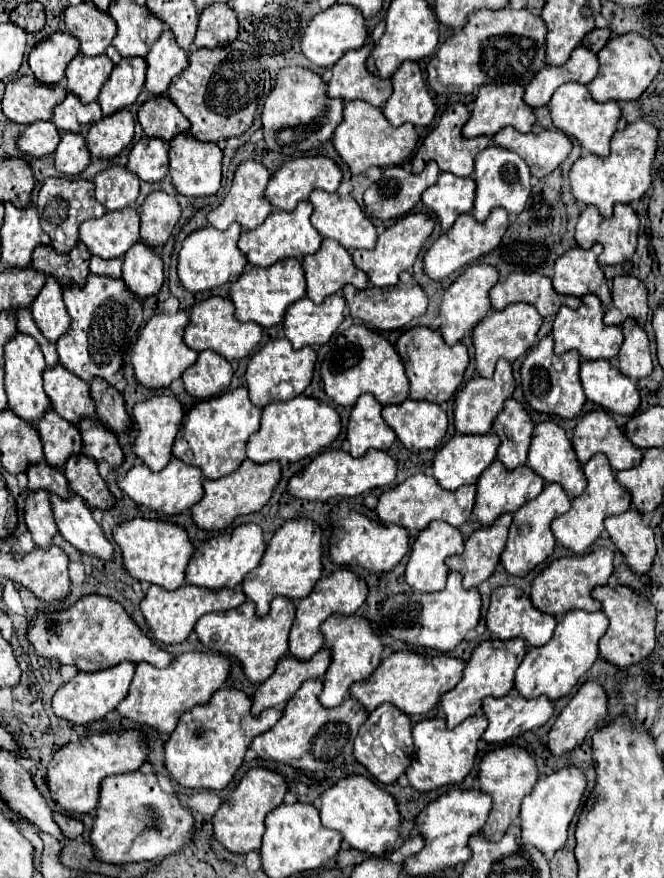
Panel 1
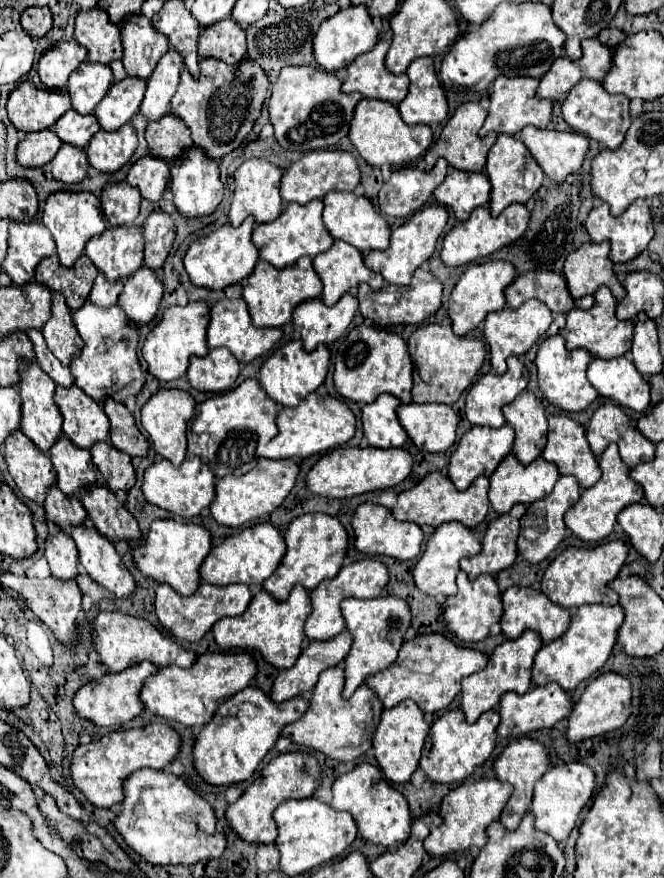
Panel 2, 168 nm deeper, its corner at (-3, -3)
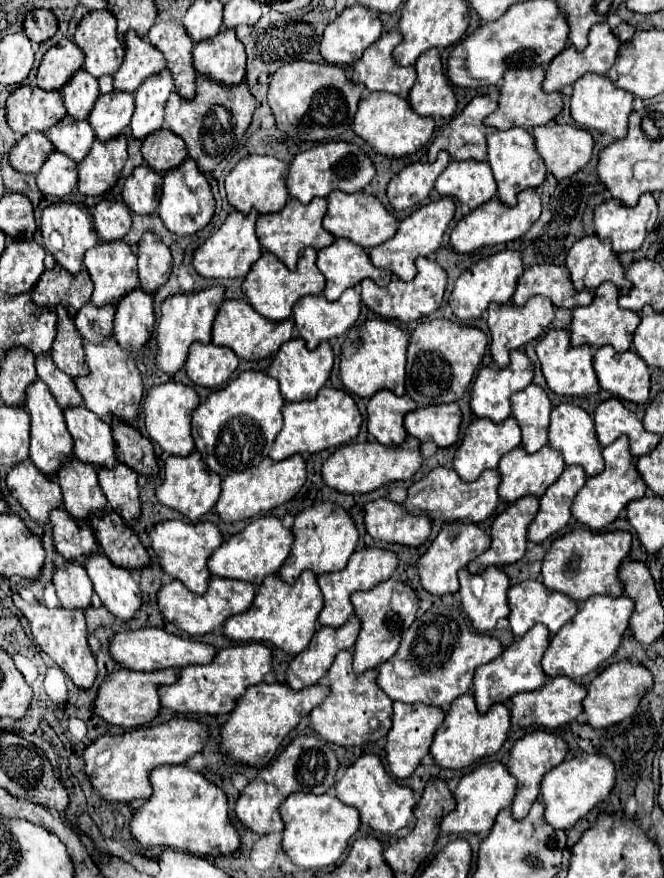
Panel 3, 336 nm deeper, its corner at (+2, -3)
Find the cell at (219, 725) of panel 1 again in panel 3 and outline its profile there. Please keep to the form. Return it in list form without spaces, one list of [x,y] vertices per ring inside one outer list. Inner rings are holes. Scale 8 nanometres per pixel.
[[[260,683],[246,691],[242,699],[238,699],[234,711],[230,713],[230,719],[222,727],[222,739],[220,747],[224,753],[228,753],[234,761],[246,763],[246,765],[266,765],[276,755],[282,739],[300,723],[302,717],[310,715],[318,703],[330,693],[328,685],[312,685],[300,691],[294,691],[286,683]]]

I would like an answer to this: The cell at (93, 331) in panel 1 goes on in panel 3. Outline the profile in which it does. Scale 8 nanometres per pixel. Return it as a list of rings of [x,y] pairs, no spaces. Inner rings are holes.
[[[112,337],[106,339],[102,345],[84,341],[84,351],[86,351],[86,365],[90,367],[90,375],[74,379],[78,391],[84,399],[84,407],[102,419],[118,417],[126,423],[132,423],[138,417],[138,411],[142,405],[142,395],[144,395],[142,375],[134,363],[134,359]]]

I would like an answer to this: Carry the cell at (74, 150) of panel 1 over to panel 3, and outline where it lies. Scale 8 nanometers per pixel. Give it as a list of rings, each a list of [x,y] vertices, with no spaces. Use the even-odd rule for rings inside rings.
[[[54,151],[50,159],[42,165],[42,171],[36,175],[36,185],[44,195],[54,195],[54,197],[66,197],[78,183],[78,169],[76,163]]]

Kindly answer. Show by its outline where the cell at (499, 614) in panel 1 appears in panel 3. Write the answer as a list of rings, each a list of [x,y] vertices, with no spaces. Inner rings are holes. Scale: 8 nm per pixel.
[[[522,581],[518,585],[512,585],[508,591],[508,601],[510,601],[510,629],[514,631],[516,637],[526,635],[536,623],[544,623],[550,633],[560,631],[576,613],[578,613],[578,603],[574,603],[568,595],[562,595],[558,591],[550,591],[544,587],[542,581]]]

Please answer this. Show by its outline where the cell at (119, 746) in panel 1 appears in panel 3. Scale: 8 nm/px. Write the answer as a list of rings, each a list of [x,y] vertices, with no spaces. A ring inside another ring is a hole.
[[[184,717],[170,719],[168,723],[154,727],[138,727],[122,735],[104,735],[84,751],[86,775],[106,801],[134,801],[140,797],[148,799],[152,795],[150,771],[160,765],[186,763],[192,755],[204,749],[208,737],[210,729],[206,723]]]

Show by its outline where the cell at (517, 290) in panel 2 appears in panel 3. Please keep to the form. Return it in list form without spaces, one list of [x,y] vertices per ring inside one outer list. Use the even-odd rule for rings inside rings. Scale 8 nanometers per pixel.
[[[534,265],[526,269],[524,275],[518,279],[518,287],[512,297],[512,303],[524,305],[534,295],[544,295],[556,307],[568,307],[568,309],[590,305],[594,297],[592,291],[588,289],[578,293],[570,283],[570,273],[566,271],[566,267],[558,267],[558,265]]]

